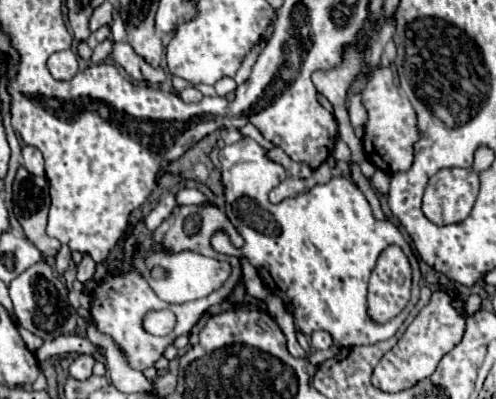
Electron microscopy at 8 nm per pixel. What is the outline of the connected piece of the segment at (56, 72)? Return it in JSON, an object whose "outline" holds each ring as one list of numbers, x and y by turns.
{"outline":[[72,50,54,52,48,58,48,70,56,80,72,80,78,72,78,58]]}

